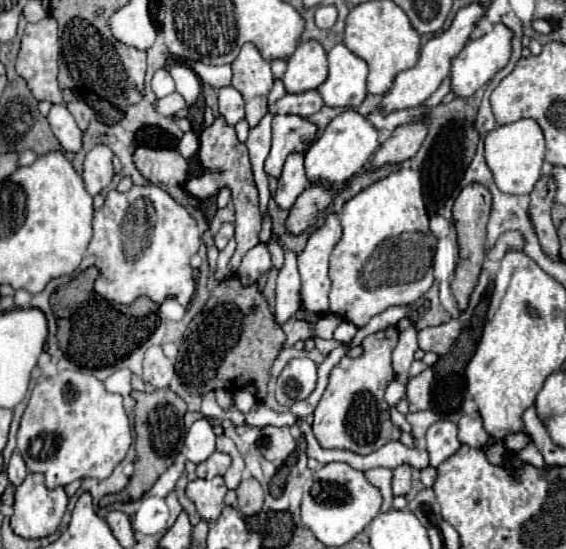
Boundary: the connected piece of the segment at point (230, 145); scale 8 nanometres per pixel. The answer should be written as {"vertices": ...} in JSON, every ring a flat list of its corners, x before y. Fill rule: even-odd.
{"vertices":[[224,118,214,120,212,126,204,128,200,134,200,150,198,150,198,158,202,162,202,166,206,168,206,172,202,176,194,176,186,182,186,192,194,198,208,198,212,194,218,194,220,188,228,186,232,190,232,202,236,208,236,252,230,260,230,270,236,272,236,268,240,266,242,256,260,244,260,228,262,228,262,214,258,208,258,190,252,178,252,166,250,166,250,158,248,158,248,148,246,144,238,142,234,128,228,128,228,124,224,124]]}

